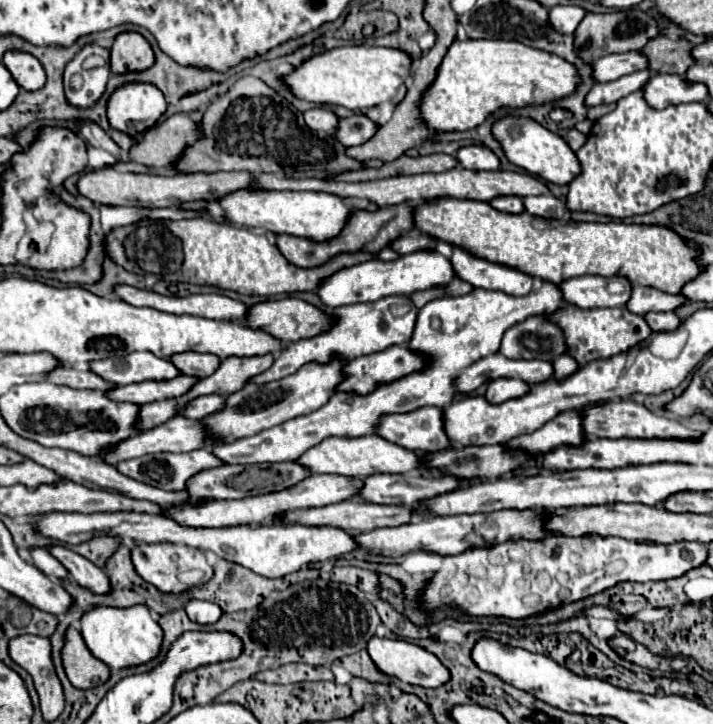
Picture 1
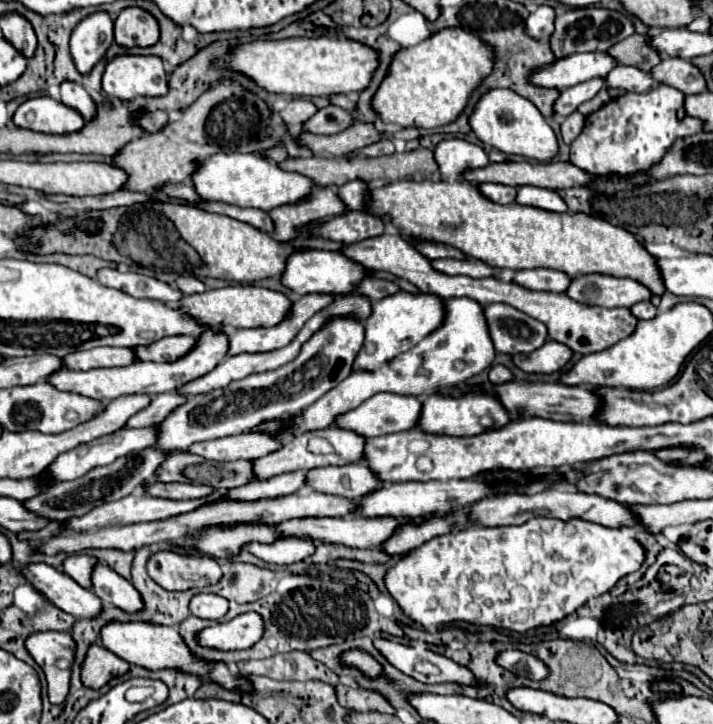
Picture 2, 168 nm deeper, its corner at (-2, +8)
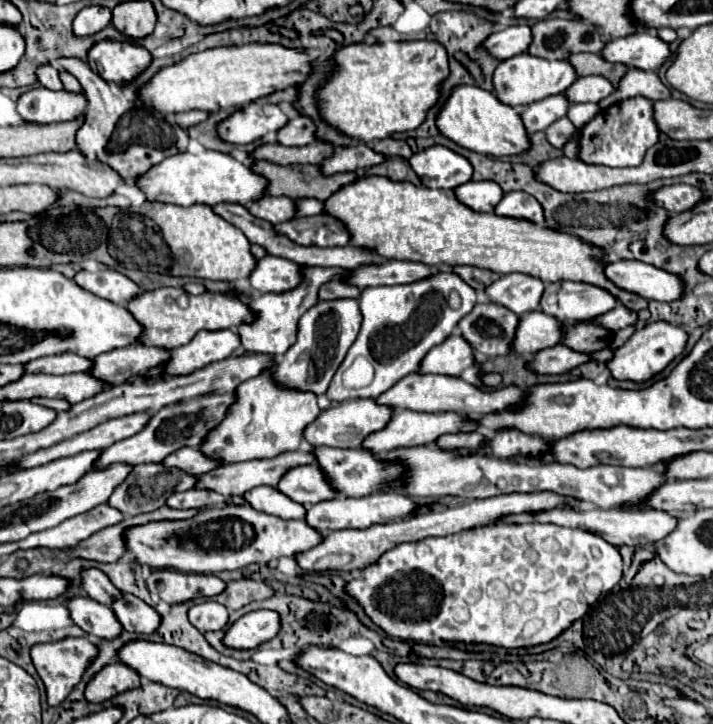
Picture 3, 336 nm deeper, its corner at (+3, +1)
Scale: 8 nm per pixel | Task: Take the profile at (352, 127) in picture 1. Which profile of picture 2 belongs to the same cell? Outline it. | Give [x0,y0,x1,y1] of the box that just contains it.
[304,105,354,135]

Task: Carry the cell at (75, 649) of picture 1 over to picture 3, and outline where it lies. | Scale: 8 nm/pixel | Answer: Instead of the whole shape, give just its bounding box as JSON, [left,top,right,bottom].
[85,664,139,702]

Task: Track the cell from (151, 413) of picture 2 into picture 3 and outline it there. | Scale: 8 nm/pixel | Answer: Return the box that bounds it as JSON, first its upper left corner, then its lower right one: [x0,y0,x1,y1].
[17,412,149,468]

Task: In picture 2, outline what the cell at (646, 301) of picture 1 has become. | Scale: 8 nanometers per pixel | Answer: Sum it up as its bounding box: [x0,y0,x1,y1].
[566,275,652,307]

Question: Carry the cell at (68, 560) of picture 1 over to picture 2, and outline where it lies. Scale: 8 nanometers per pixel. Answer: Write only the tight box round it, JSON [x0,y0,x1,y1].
[92,563,144,613]

